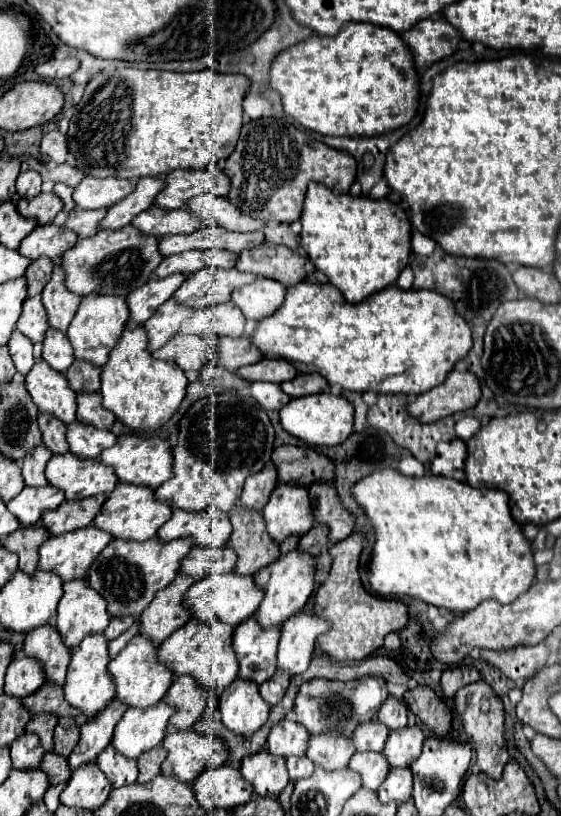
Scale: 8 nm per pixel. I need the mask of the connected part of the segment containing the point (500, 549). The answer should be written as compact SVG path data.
M386 469L374 471L374 475L356 483L354 497L366 509L376 529L370 585L380 595L410 595L428 605L466 613L476 609L484 599L512 603L534 581L532 543L524 537L522 525L514 521L508 495L498 489L476 489L468 483L436 475L406 477L394 469Z

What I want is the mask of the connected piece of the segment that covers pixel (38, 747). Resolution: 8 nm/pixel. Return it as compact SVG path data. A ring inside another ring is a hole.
M26 731L18 735L18 739L14 739L10 751L12 751L12 763L16 769L38 769L44 755L44 747L38 735L26 733Z

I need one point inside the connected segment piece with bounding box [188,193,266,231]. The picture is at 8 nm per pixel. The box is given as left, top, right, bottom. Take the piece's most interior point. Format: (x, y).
(213, 210)

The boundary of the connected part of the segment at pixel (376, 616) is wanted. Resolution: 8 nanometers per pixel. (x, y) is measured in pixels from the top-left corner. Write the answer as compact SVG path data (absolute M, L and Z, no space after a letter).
M352 533L350 537L332 545L330 555L334 559L328 579L318 587L314 597L314 613L332 623L332 631L318 637L318 645L338 661L362 661L382 647L384 635L400 631L408 621L408 607L400 599L380 597L364 589L358 563L362 553L362 537Z

